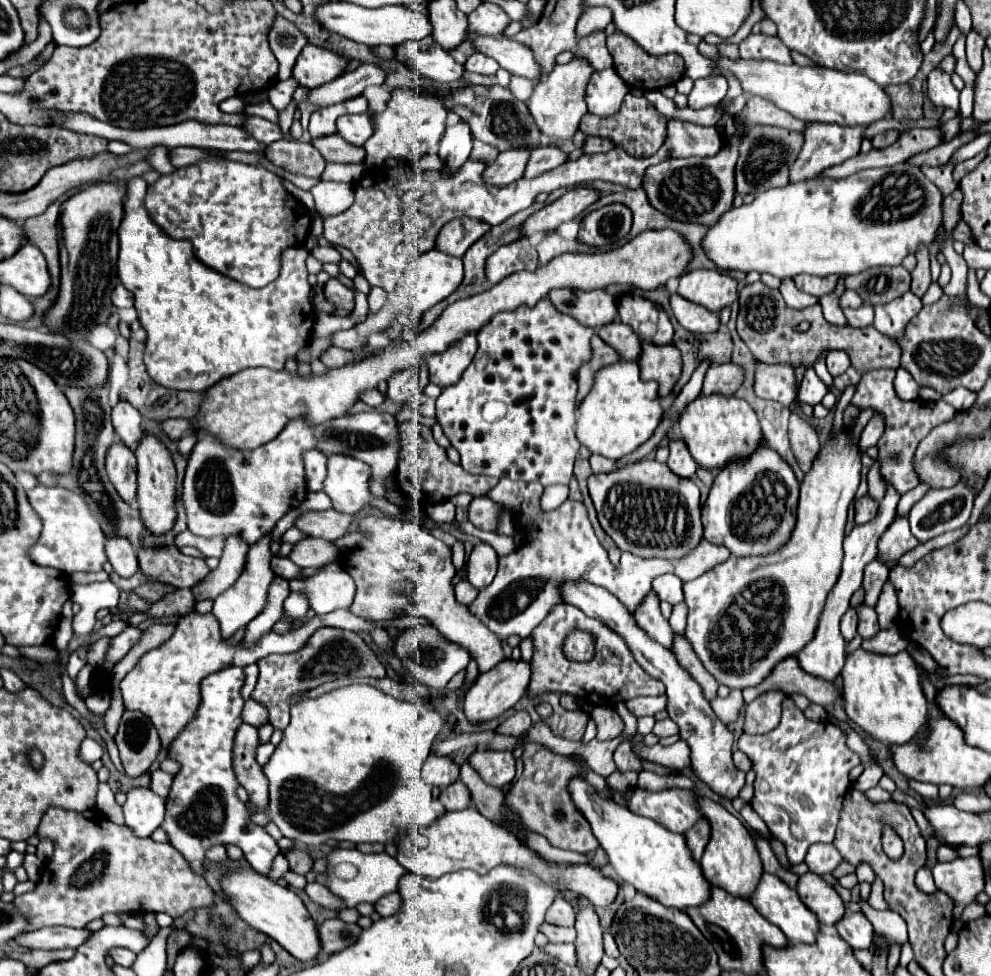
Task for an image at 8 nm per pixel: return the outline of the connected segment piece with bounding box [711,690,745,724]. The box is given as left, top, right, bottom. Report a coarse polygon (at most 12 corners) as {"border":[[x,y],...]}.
{"border":[[731,690],[711,702],[713,712],[727,724],[739,716],[743,696]]}

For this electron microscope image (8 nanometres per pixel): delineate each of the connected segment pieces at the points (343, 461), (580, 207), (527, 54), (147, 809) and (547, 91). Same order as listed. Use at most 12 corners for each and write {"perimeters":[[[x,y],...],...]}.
{"perimeters":[[[329,458],[323,492],[333,510],[357,514],[373,506],[387,516],[401,508],[369,490],[369,466]],[[579,186],[537,210],[521,226],[523,236],[555,230],[601,198]],[[469,38],[503,70],[541,80],[533,52],[507,38]],[[133,788],[123,806],[125,826],[149,838],[165,818],[165,802]],[[573,58],[537,82],[527,106],[541,134],[569,138],[587,114],[593,68]]]}

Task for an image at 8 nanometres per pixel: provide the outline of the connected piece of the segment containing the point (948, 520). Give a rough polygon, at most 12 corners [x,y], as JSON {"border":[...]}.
{"border":[[961,482],[929,490],[909,512],[927,542],[961,528],[975,494]]}

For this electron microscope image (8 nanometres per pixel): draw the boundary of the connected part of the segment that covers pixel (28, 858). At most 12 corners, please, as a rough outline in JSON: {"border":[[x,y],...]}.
{"border":[[25,854],[23,868],[31,882],[39,882],[41,860],[35,854]]}

